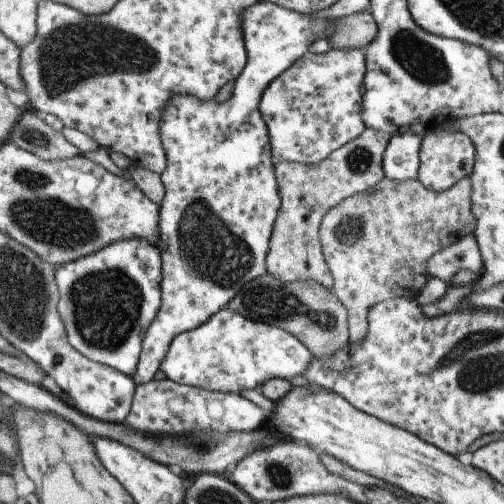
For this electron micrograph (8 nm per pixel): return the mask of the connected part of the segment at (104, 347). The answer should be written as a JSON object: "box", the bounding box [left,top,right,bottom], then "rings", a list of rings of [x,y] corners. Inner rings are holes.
{"box":[57,238,161,377],"rings":[[[137,238],[111,242],[100,250],[57,267],[57,307],[65,324],[68,342],[86,358],[131,377],[137,369],[143,334],[161,305],[161,274],[161,256],[157,246],[148,239]]]}

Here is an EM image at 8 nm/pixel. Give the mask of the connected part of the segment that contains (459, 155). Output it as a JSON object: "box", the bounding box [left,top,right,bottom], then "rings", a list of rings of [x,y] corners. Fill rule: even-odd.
{"box":[418,133,475,193],"rings":[[[425,133],[419,148],[418,180],[431,191],[438,193],[448,190],[459,180],[469,177],[475,167],[475,146],[464,133]]]}

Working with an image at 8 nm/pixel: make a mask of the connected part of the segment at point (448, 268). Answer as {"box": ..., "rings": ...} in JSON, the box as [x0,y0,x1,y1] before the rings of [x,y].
{"box":[426,235,483,282],"rings":[[[466,235],[454,244],[435,252],[426,262],[428,275],[450,282],[457,270],[471,270],[478,278],[483,272],[483,258],[475,236]]]}

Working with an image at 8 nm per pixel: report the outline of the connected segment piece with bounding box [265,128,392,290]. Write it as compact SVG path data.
M366 128L359 137L348 141L322 162L275 163L275 177L278 181L281 205L265 258L268 274L285 283L316 281L332 290L333 278L323 255L320 223L324 215L333 206L340 204L340 201L372 188L385 177L383 156L391 138L391 134Z

